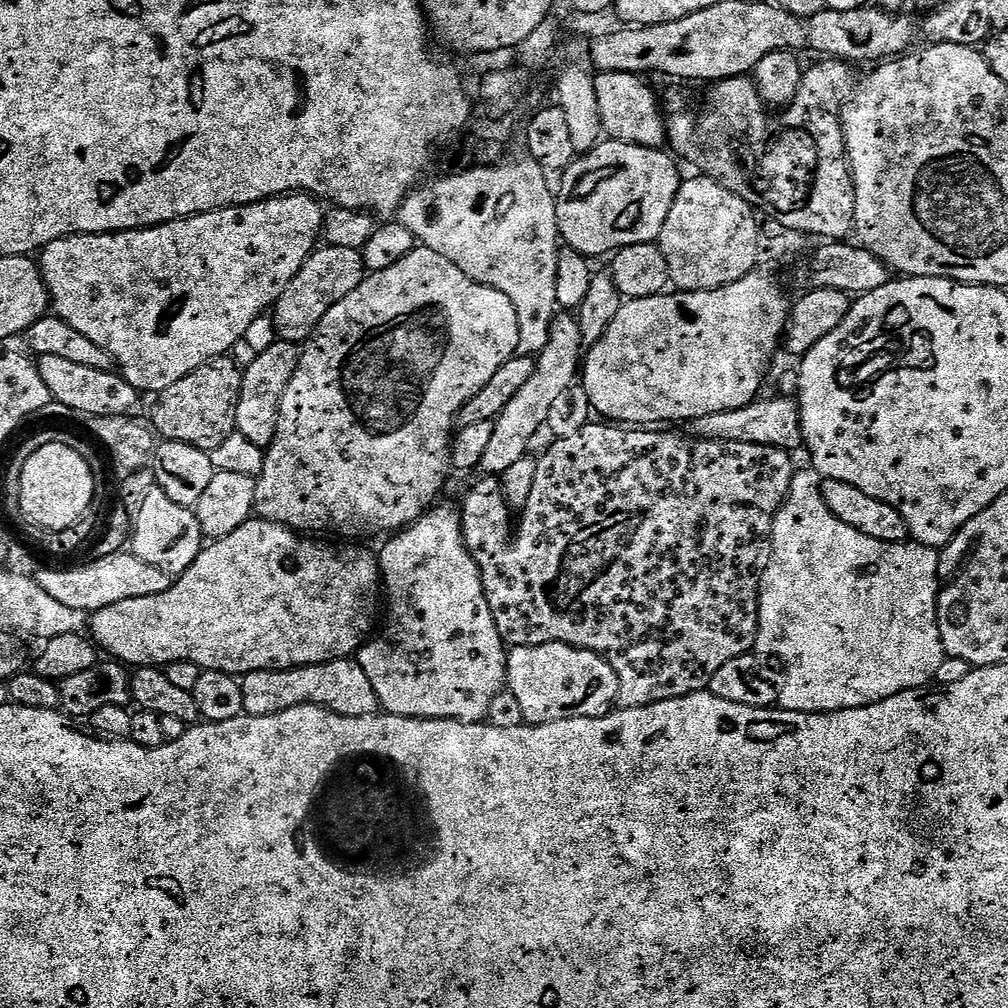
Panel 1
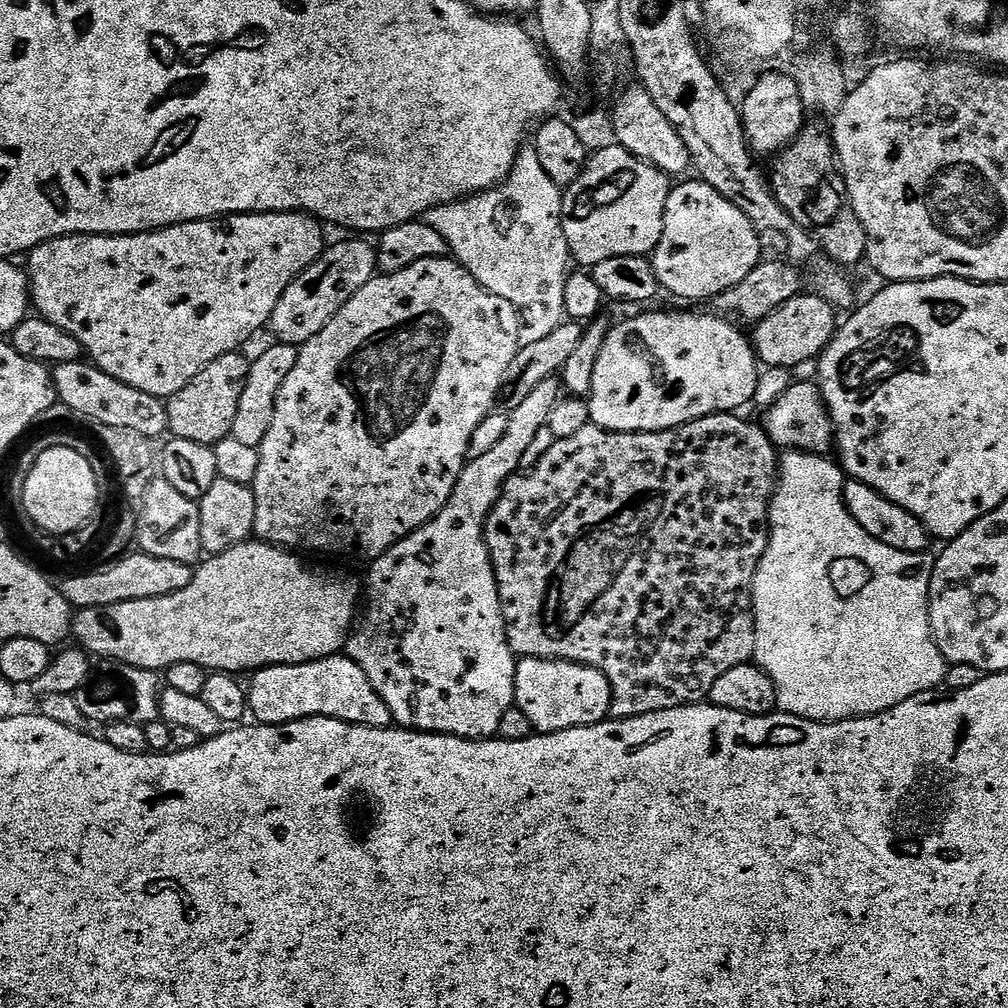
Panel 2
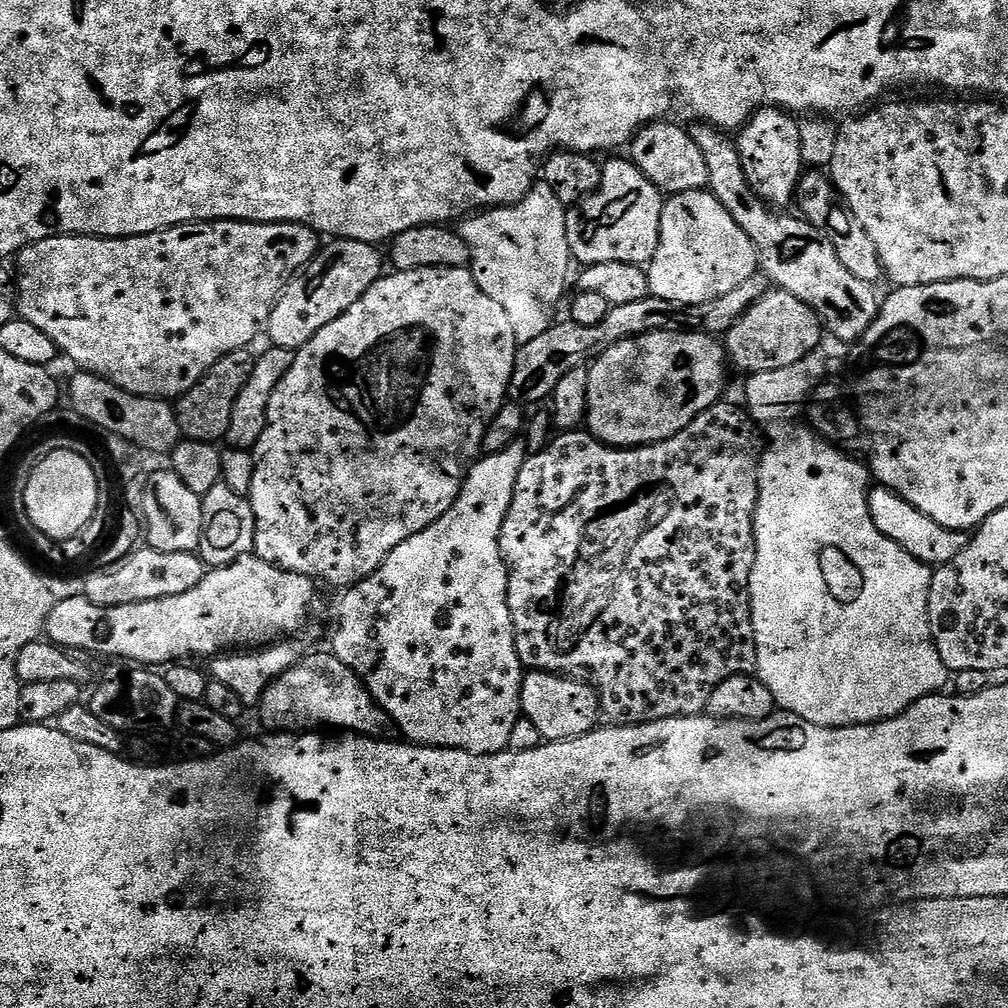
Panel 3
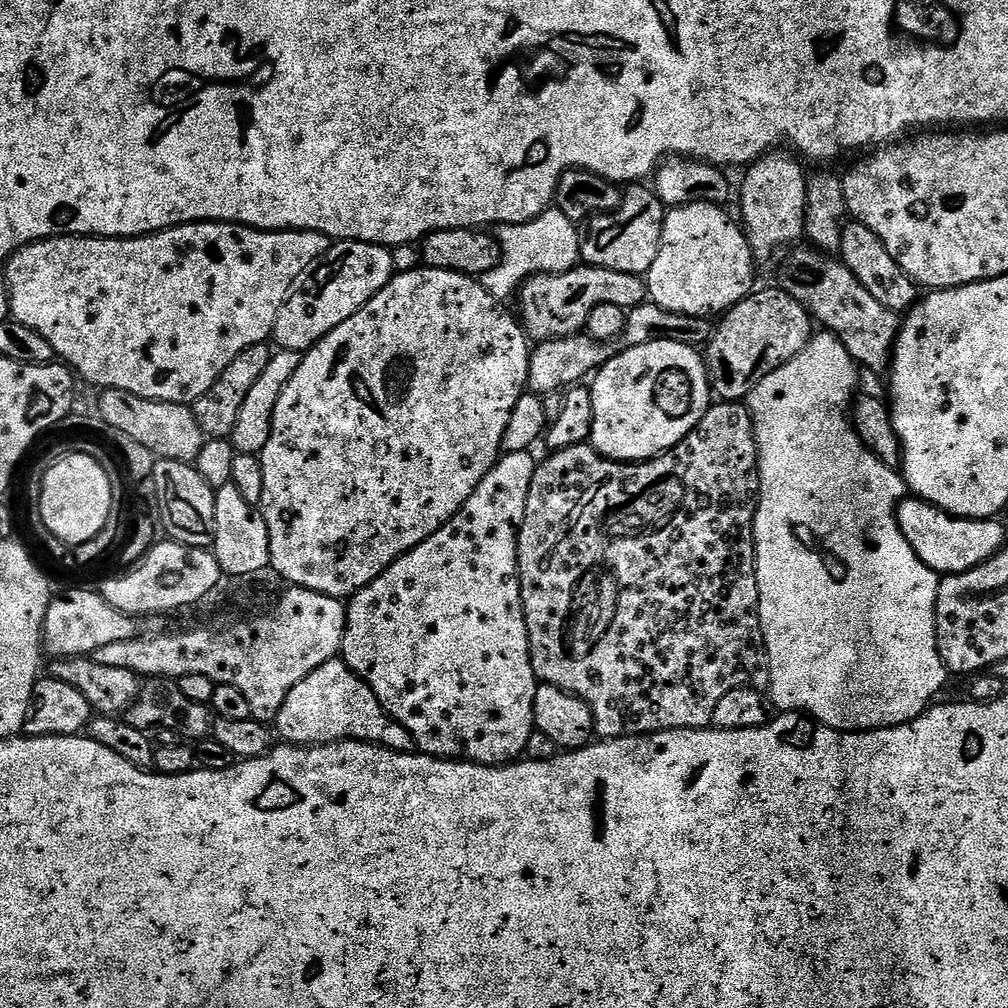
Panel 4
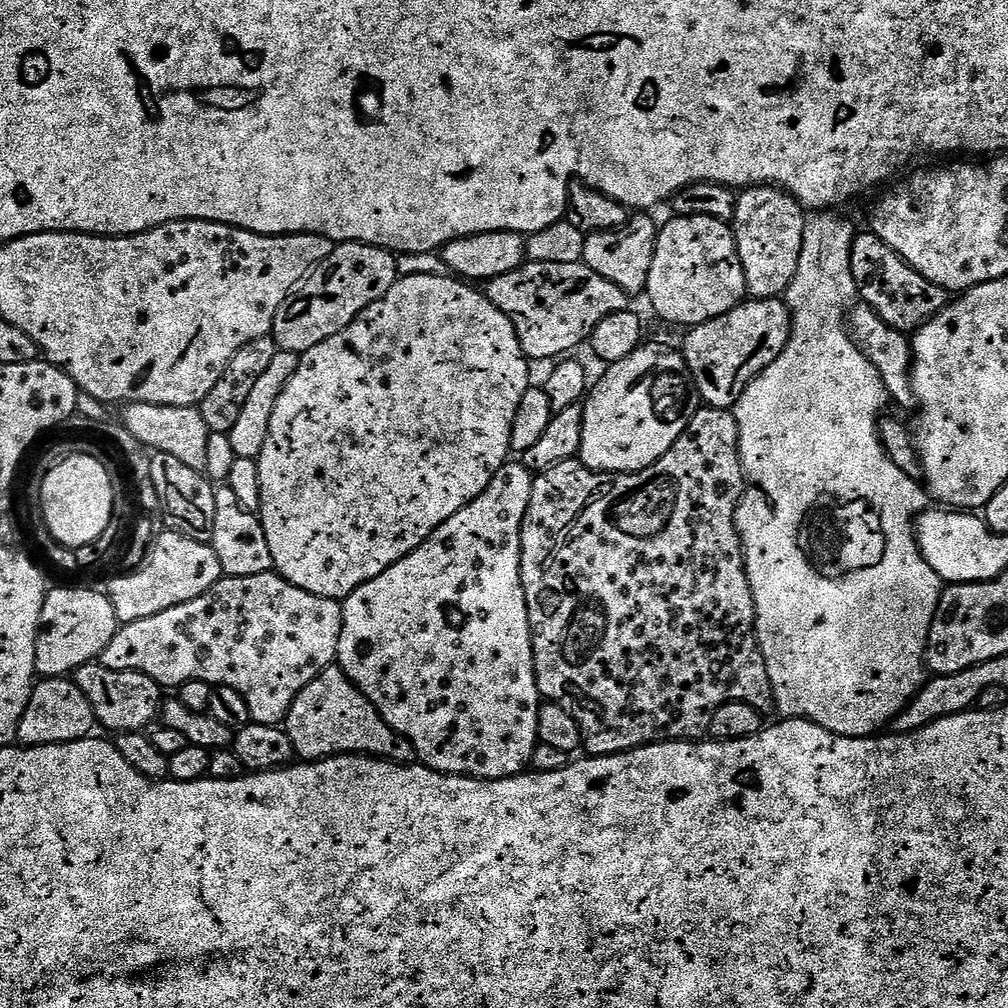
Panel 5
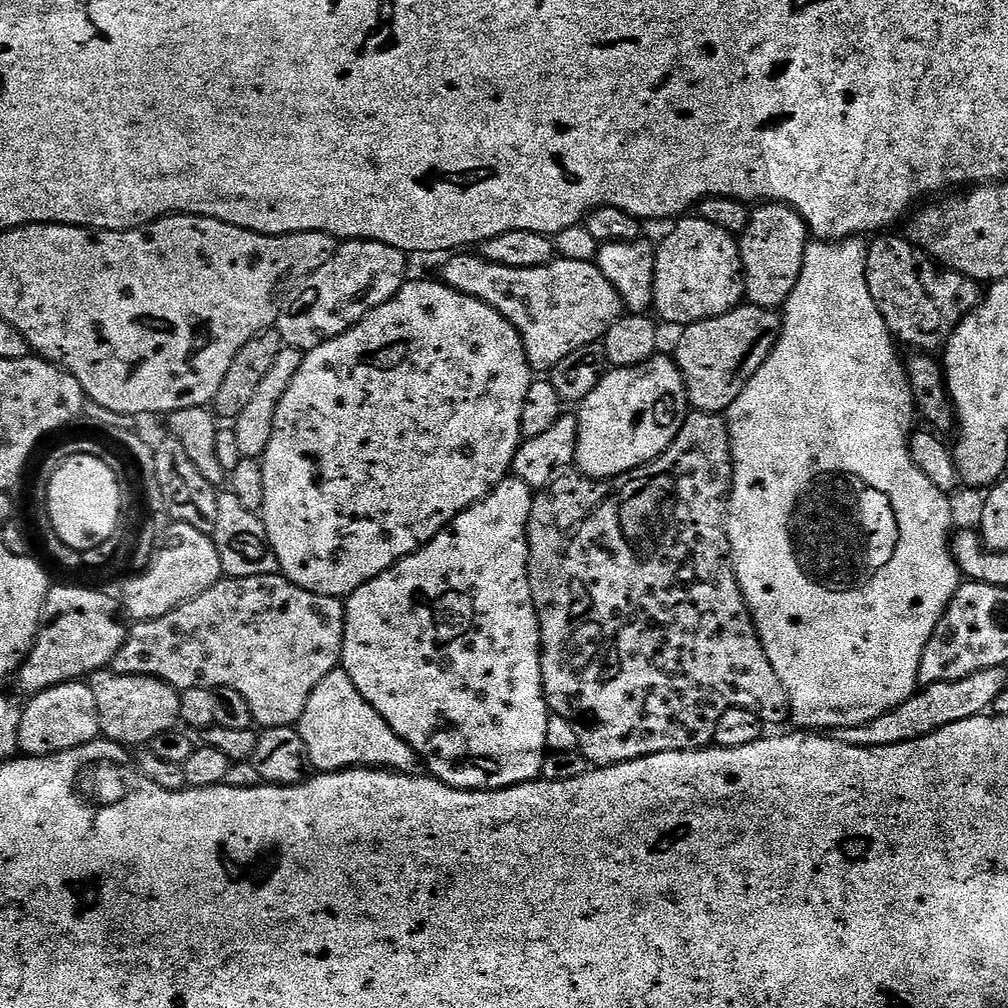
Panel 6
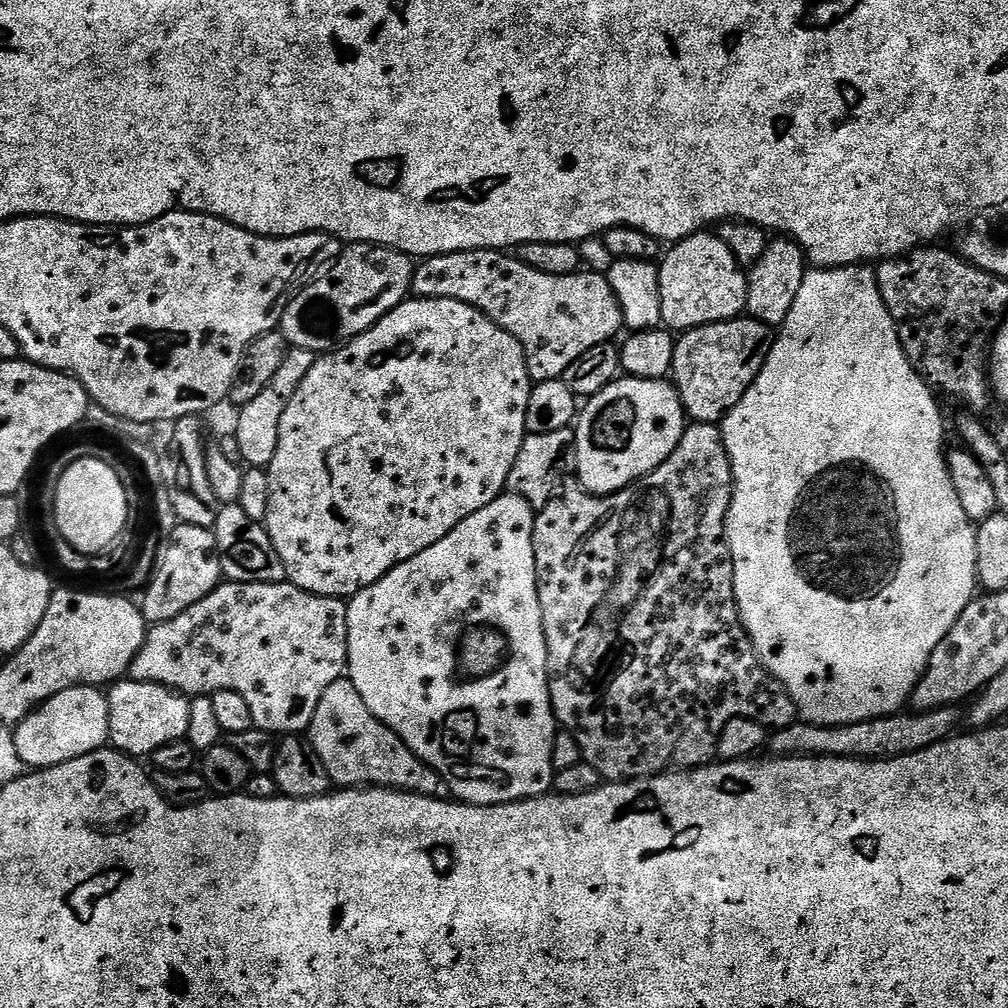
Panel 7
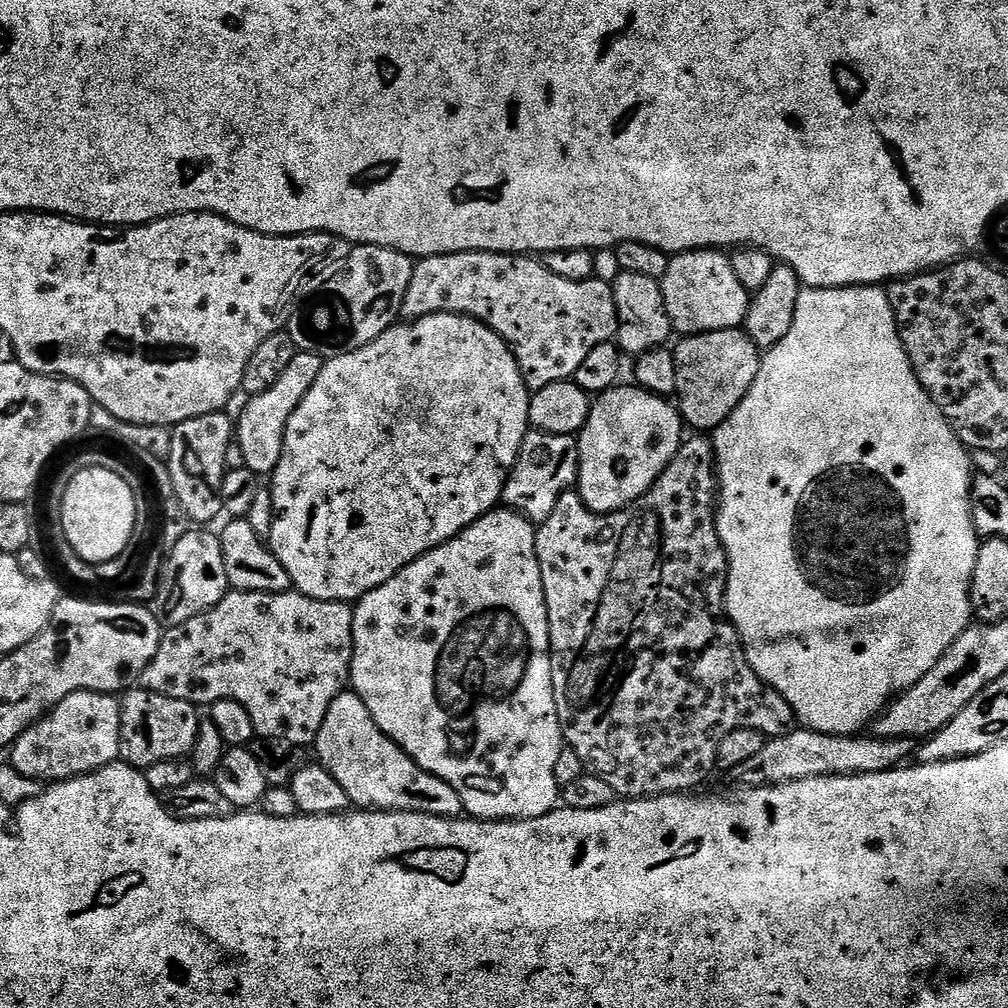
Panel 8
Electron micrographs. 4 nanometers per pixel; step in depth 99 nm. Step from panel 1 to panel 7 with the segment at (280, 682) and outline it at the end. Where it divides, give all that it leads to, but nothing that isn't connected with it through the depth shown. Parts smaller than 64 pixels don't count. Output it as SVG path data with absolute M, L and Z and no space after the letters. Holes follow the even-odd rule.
M347 678L334 682L326 690L326 694L322 694L322 702L318 702L318 710L314 710L314 718L311 726L308 727L307 735L312 736L311 751L320 759L321 766L327 770L329 781L341 789L356 790L361 786L387 786L392 790L417 794L435 793L436 784L438 785L436 773L427 764L422 763L398 739L395 732L389 732L380 721L370 714L366 702L362 702L362 694L358 694L358 690L354 690L352 681Z

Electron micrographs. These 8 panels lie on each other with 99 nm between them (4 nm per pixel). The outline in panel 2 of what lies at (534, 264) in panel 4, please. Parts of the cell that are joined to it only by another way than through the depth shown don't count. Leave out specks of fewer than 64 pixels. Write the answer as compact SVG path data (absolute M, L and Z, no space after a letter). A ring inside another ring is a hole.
M528 146L516 157L516 167L504 183L452 204L432 208L426 214L427 224L438 230L445 239L451 259L461 264L487 292L506 298L516 307L520 313L521 345L539 342L541 338L554 334L554 330L558 330L558 326L566 320L564 299L570 275L570 253L566 234L562 230L563 205L563 191L553 182L550 174L542 170L535 147Z

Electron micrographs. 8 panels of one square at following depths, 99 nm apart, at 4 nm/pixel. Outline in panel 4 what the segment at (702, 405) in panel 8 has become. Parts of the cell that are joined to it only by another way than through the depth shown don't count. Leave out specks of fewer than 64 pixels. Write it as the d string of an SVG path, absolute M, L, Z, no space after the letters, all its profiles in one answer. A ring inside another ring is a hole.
M768 288L765 292L753 291L741 304L732 305L706 345L703 357L708 367L708 381L712 383L713 393L721 401L743 401L758 386L758 382L762 382L762 378L793 360L814 335L814 321L809 312L789 292L776 288Z

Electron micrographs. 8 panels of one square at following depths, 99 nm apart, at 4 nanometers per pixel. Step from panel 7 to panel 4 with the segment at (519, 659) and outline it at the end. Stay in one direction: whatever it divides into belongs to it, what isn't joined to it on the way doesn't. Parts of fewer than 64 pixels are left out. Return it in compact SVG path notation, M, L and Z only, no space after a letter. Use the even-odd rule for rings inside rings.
M532 454L501 455L486 474L486 478L478 482L474 494L470 494L468 501L460 507L460 512L452 520L448 520L433 536L423 540L416 548L410 549L405 556L399 556L377 580L370 582L362 591L351 597L347 605L348 625L344 631L343 661L351 672L366 681L370 690L374 690L378 702L393 720L397 720L411 734L413 745L421 753L446 760L463 760L470 764L493 766L519 761L525 755L527 742L536 726L534 694L538 681L532 665L534 649L528 645L530 626L526 622L524 607L520 601L516 534L526 514L526 498L530 494L530 482L536 473L537 463L537 457L532 457Z

